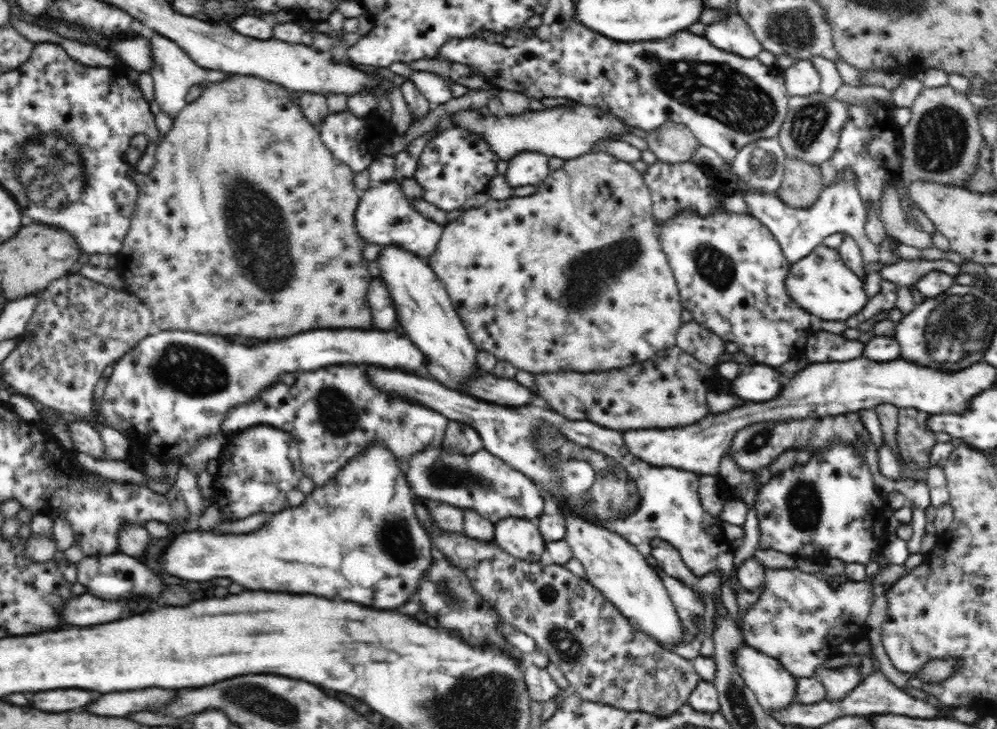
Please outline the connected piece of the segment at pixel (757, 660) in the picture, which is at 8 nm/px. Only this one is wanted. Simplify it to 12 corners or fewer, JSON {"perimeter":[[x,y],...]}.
{"perimeter":[[744,642],[735,665],[766,711],[794,703],[797,677]]}

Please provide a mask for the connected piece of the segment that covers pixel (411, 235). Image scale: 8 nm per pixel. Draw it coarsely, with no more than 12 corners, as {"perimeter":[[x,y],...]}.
{"perimeter":[[394,177],[360,192],[356,232],[423,260],[443,225],[418,214]]}

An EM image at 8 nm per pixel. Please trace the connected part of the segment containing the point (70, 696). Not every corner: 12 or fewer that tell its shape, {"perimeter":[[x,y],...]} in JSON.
{"perimeter":[[46,690],[30,698],[44,712],[64,712],[92,702],[86,690]]}

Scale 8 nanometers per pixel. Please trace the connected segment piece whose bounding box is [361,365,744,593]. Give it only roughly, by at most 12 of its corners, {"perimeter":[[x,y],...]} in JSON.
{"perimeter":[[364,375],[470,425],[483,448],[623,536],[734,593],[702,474],[652,466],[621,431],[542,402],[488,403],[427,375]]}

